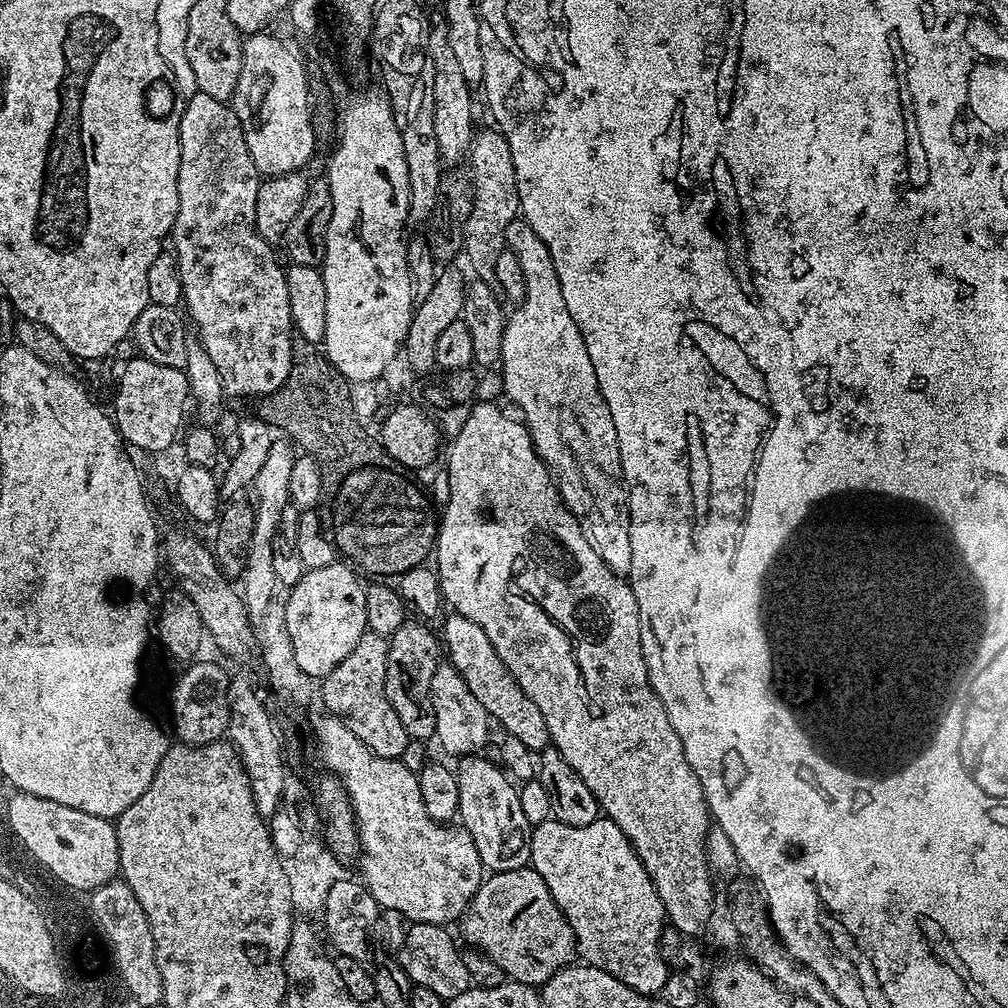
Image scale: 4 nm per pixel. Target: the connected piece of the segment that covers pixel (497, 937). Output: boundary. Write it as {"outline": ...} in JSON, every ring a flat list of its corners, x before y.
{"outline":[[531,866,495,872,485,877,461,917,460,926,465,940,470,943,468,945,486,953,511,981,535,988,543,986,561,968,567,968,577,955,572,927,554,902,542,876]]}

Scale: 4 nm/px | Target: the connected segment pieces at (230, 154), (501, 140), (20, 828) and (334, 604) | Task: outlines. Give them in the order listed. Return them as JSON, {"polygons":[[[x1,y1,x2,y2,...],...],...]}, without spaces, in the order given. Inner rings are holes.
{"polygons":[[[196,92,187,97,180,113,178,214,170,233,170,244,173,244,182,278,182,304,187,319,196,323,195,335,214,361,225,393,257,398,277,392,286,382,294,343,285,269,276,261,273,245,267,244,256,229,261,183,260,171,254,166,254,158,250,158,250,150,246,150,242,126,231,107,218,98,210,98,210,94]],[[489,126,475,133,470,151,470,187,472,190,472,209,462,233,463,255,468,256,475,275,487,284,495,285,495,266,506,249,506,230,510,222,520,216,518,182,514,174,514,162,506,138,495,127]],[[17,791,16,796,8,796,9,824,18,839,28,841,27,850,34,854,36,862,48,868,61,883,75,888,83,894,91,893,93,888,117,879,120,871,120,855,118,854,118,838,116,826,111,819,94,814,86,814,82,810,74,810,70,806,62,806,62,802,50,802,50,798,38,798,29,792]],[[337,562,321,568,309,568,301,576,300,581,293,586,289,600,286,602,286,629,290,634,291,645,294,646,295,661,306,674,323,678,338,666,338,662,345,660,350,650,358,644,358,638,368,631,366,622,366,594,365,585,360,584,357,569,347,563]]]}

